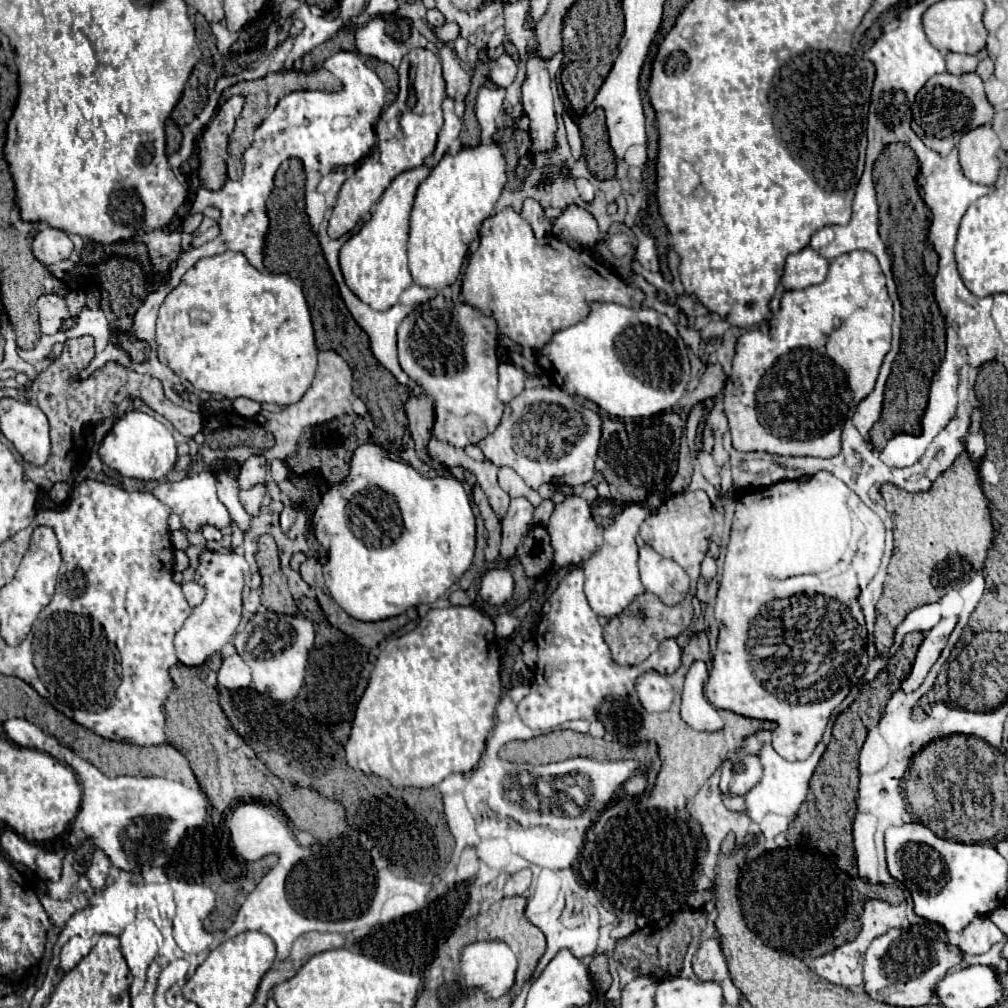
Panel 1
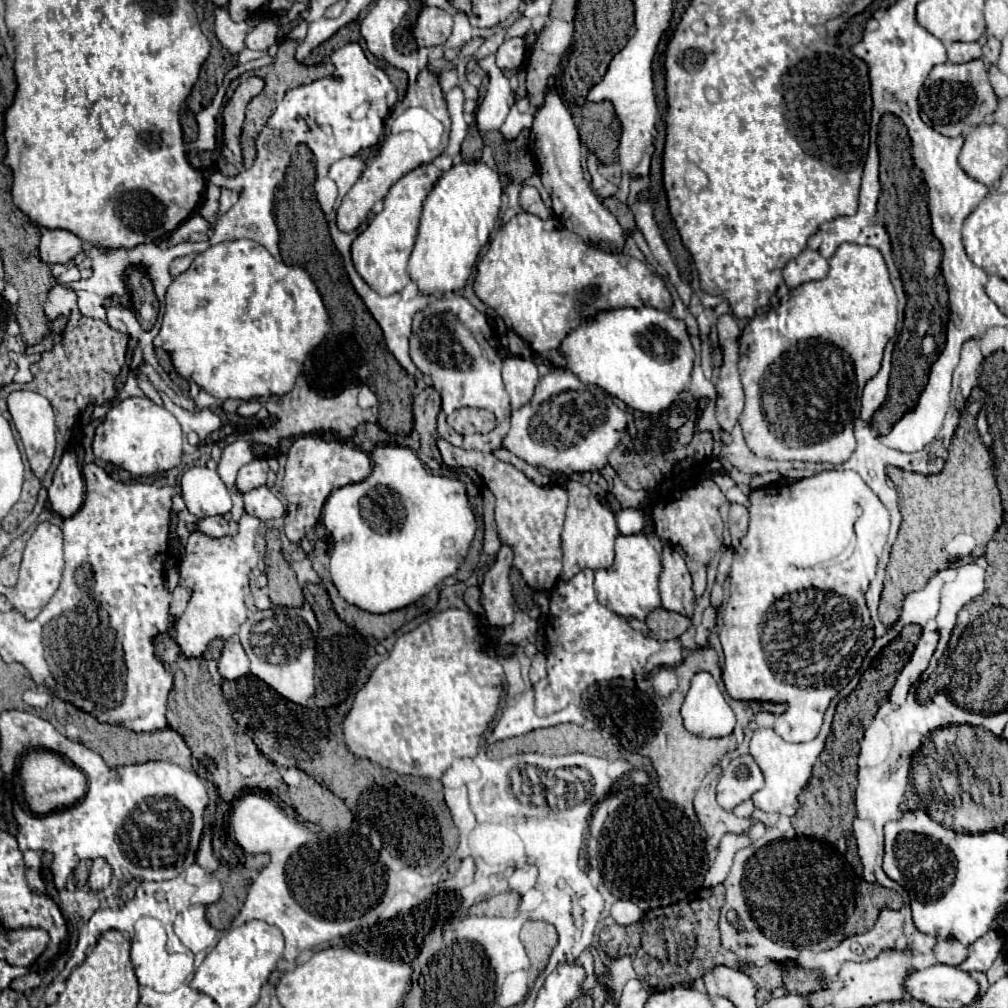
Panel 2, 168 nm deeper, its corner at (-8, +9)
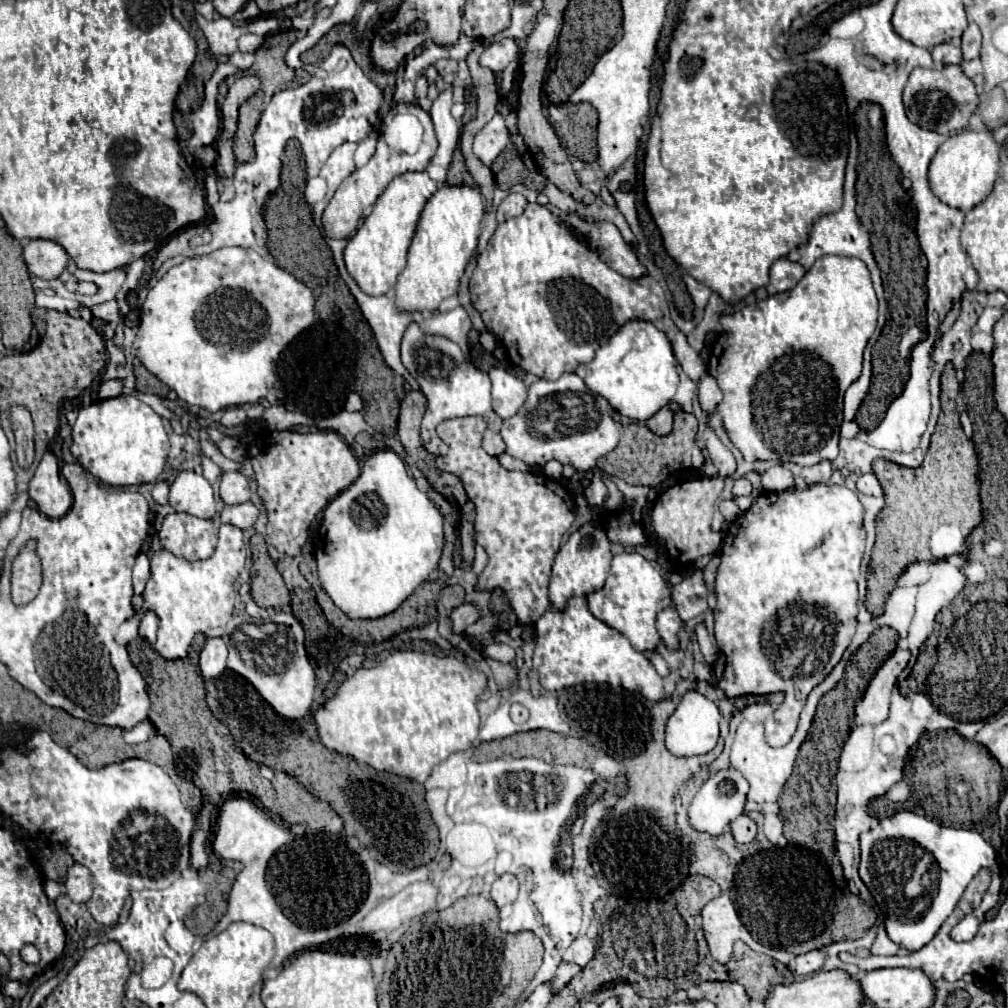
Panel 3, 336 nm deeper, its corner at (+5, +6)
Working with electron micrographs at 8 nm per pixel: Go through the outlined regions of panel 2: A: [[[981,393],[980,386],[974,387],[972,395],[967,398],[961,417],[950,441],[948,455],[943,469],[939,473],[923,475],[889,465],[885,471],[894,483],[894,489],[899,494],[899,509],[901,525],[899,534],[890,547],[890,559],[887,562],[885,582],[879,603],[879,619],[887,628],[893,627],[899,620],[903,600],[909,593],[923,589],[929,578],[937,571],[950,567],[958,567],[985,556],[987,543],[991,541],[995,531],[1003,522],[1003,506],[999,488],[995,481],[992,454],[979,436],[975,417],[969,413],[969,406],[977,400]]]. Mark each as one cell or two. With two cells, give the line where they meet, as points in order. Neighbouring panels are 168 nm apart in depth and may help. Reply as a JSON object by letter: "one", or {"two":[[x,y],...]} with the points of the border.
{"A":"one"}

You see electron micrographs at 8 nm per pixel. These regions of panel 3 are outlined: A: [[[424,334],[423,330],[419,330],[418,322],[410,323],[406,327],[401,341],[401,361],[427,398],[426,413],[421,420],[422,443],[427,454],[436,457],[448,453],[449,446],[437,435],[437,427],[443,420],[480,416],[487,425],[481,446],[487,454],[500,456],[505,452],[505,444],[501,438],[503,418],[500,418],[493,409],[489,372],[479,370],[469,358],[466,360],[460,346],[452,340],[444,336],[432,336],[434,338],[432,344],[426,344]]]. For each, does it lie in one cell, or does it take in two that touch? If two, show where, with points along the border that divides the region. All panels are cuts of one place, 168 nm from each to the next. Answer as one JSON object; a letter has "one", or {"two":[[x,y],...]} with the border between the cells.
{"A":"one"}

